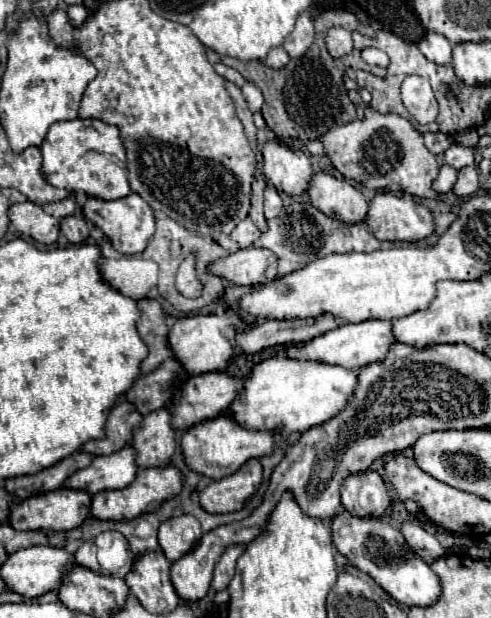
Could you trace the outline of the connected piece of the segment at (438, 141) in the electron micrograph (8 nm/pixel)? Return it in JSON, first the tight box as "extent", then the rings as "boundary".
{"extent":[424,132,452,154],"boundary":[[[436,132],[436,134],[424,134],[424,144],[432,154],[442,154],[450,144],[452,144],[452,136]]]}

